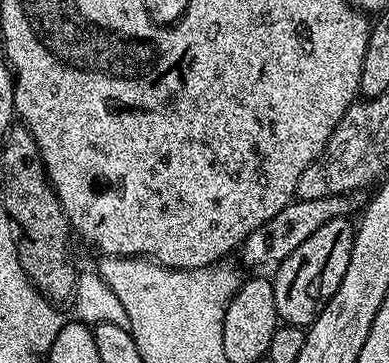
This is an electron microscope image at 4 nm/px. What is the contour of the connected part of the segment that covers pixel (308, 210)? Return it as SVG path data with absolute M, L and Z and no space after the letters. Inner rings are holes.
M345 193L341 197L327 199L295 199L290 205L283 207L279 215L274 215L272 219L267 219L267 223L255 227L255 231L251 231L251 235L247 235L247 239L239 246L239 254L241 253L242 259L249 265L276 267L283 259L287 259L287 255L291 255L291 251L295 251L295 247L301 246L306 239L311 239L311 235L319 231L323 223L331 223L331 219L349 217L353 212L356 214L357 199L357 193Z

